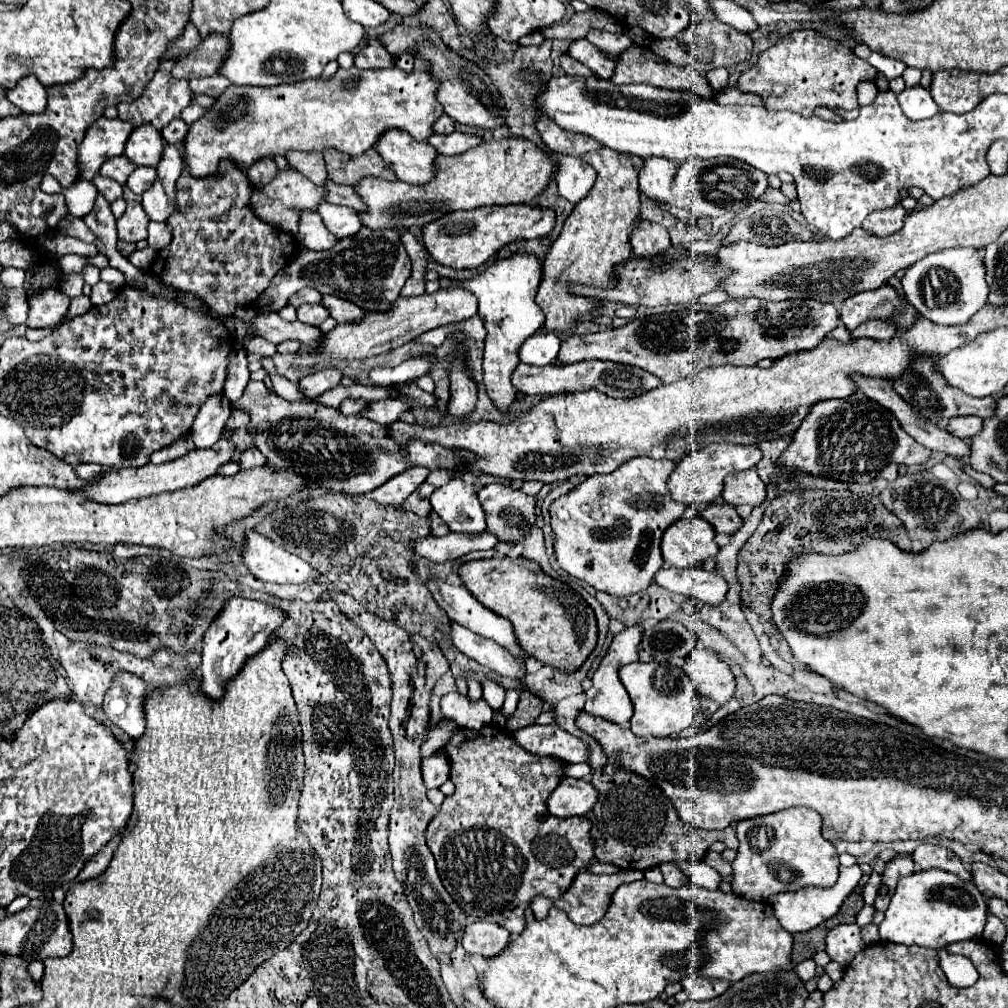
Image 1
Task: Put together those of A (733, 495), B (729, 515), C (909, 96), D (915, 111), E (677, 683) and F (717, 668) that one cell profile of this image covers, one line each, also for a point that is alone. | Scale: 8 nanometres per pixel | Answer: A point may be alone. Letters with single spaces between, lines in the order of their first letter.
A
B
C D
E
F

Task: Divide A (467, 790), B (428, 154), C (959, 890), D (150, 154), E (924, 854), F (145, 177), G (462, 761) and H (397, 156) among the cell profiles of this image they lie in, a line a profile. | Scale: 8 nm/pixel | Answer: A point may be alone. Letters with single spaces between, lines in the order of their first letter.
A G
B H
C
D
E
F

